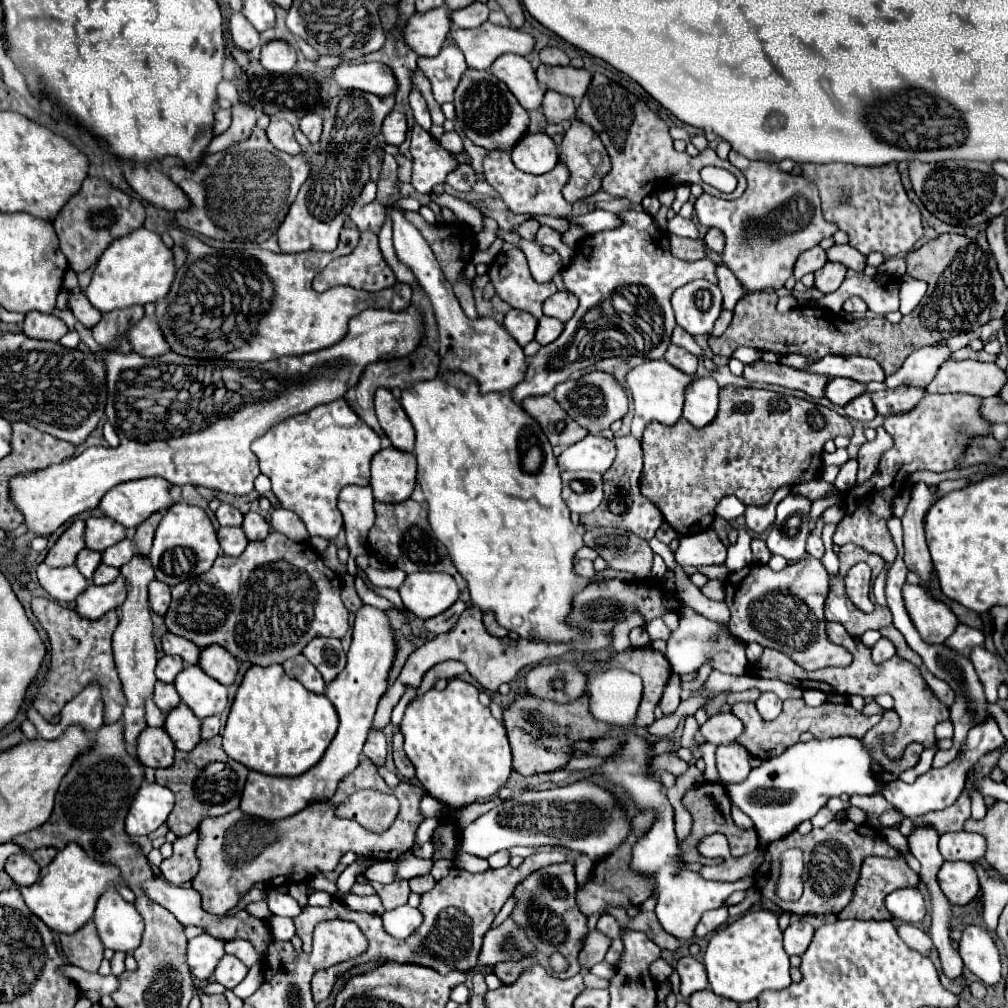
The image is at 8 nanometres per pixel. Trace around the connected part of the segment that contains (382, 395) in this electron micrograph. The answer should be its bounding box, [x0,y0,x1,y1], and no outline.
[375,387,415,453]

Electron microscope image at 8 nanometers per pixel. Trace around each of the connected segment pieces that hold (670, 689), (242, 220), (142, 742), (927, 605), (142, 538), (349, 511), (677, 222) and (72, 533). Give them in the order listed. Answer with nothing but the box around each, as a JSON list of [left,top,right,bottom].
[[659,673,681,713],[169,127,309,243],[137,727,175,767],[903,583,959,643],[135,511,163,555],[339,485,375,578],[669,215,697,239],[45,521,85,567]]

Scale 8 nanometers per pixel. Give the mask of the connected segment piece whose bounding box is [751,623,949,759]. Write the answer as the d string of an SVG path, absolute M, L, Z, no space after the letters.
M827 623L827 637L833 643L843 645L845 649L851 651L853 663L849 667L827 667L827 669L817 669L817 671L805 671L791 657L783 655L781 651L765 649L763 657L751 667L751 673L757 675L757 677L763 677L763 679L779 679L779 681L785 681L785 683L793 683L793 685L797 685L801 689L821 689L825 693L863 695L863 698L871 697L871 695L877 697L877 695L889 693L895 699L895 711L901 717L901 725L903 727L899 727L899 731L895 735L887 737L885 753L891 759L897 759L897 757L901 757L903 747L913 743L913 741L921 743L925 749L935 747L937 739L935 739L933 727L939 721L947 721L949 719L949 709L927 687L927 683L923 681L919 669L913 663L909 663L909 661L905 661L905 659L901 659L897 655L891 657L889 661L881 663L879 667L873 665L871 663L871 651L865 645L855 643L855 639L845 631L845 627L841 623Z

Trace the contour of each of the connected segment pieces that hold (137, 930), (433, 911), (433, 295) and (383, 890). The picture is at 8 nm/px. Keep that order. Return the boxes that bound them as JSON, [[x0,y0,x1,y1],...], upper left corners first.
[[93,887,143,953],[293,847,567,1003],[393,211,525,395],[356,874,411,909]]

